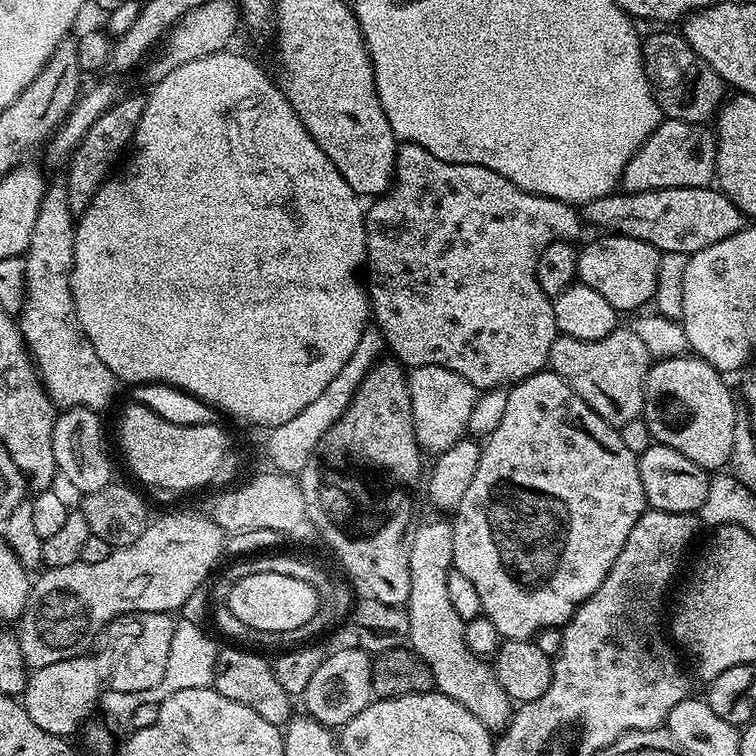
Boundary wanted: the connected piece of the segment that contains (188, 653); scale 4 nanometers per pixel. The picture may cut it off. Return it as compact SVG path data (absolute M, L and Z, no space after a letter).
M181 619L175 625L170 643L169 661L161 682L153 689L140 690L137 693L120 693L105 691L102 696L102 708L105 708L120 724L127 725L131 721L134 710L143 704L161 704L170 694L178 690L194 690L195 688L212 687L212 679L216 673L216 653L218 644L204 633L205 629L194 622Z

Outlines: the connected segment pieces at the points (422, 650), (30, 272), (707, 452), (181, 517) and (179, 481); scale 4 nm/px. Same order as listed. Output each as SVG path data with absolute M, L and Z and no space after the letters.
M428 520L410 536L410 598L406 605L410 648L429 667L439 691L466 706L466 710L470 710L470 714L474 714L474 718L481 720L490 730L503 730L512 719L514 704L508 699L506 690L502 690L491 663L483 656L475 656L470 646L466 646L466 621L458 618L458 610L454 610L448 593L448 574L454 568L454 542L451 523L444 520Z
M49 183L38 206L38 218L34 218L34 234L30 234L30 246L23 254L26 286L24 310L19 313L18 323L40 381L44 383L48 397L57 409L104 410L116 396L118 381L106 362L98 358L90 338L86 338L78 322L72 297L75 237L76 220L72 214L67 183Z
M695 354L671 356L656 360L648 369L644 383L644 414L642 419L650 426L650 434L657 444L665 444L678 454L686 454L690 462L705 470L720 470L729 463L738 404L732 401L732 392L724 385L725 377L714 366Z
M172 512L169 516L160 516L151 521L148 529L142 534L142 538L138 538L138 542L134 542L125 548L117 548L112 551L110 558L106 558L106 562L90 562L89 564L81 564L79 562L70 566L58 566L57 568L44 568L39 573L40 577L32 580L32 589L28 595L28 605L24 611L24 615L18 621L18 635L20 637L20 649L22 650L22 658L26 658L29 669L35 670L42 666L50 666L54 662L62 662L66 658L74 658L75 656L83 656L89 651L88 648L96 640L96 635L103 633L117 617L121 617L124 613L133 612L164 612L175 613L180 610L186 602L186 598L203 585L211 574L212 567L223 557L226 552L226 533L224 529L217 526L215 519L211 515L199 516L196 512Z
M129 402L120 416L120 448L128 468L144 484L152 488L169 488L172 492L188 492L191 488L211 485L214 470L222 456L230 451L228 436L219 428L219 423L206 425L175 425L160 418L153 410L137 403Z

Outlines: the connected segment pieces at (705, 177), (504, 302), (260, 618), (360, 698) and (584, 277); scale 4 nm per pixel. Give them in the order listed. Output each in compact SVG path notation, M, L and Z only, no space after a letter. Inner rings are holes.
M661 119L644 145L626 162L619 187L626 192L659 188L707 188L716 179L716 137L711 127Z
M401 143L396 149L396 167L392 169L391 186L383 196L375 197L367 205L364 214L366 246L368 247L366 295L370 301L371 319L375 327L380 329L380 335L384 337L387 351L401 365L409 369L422 366L442 366L446 370L454 370L454 374L466 378L466 382L470 382L478 390L511 386L520 380L530 378L536 372L545 371L550 346L555 342L558 333L552 311L532 312L532 296L538 298L544 296L542 286L538 286L536 281L538 257L542 254L542 250L546 250L546 246L550 246L555 240L579 241L580 224L582 225L581 213L573 205L567 204L565 200L546 198L522 190L514 186L514 182L502 178L502 174L494 174L494 170L486 166L446 162L442 158L434 158L434 154L430 154L430 150L422 146Z
M276 571L242 578L234 584L227 599L230 614L234 614L234 618L239 618L241 622L246 622L246 626L263 632L289 632L306 626L306 622L310 622L319 610L321 601L321 594L316 592L314 586L292 578L290 574Z
M359 646L351 647L340 648L337 652L329 651L325 655L322 666L318 666L310 682L306 682L302 697L303 711L333 730L343 729L355 716L362 714L362 710L366 710L366 706L374 699L371 688L373 657Z
M604 234L601 237L601 240L592 240L585 248L579 249L580 257L576 271L579 283L590 286L590 290L598 290L598 294L602 294L602 298L606 298L606 302L610 302L610 306L614 306L617 313L624 314L632 311L635 313L640 310L635 308L642 307L647 300L649 303L656 295L658 262L662 253L654 246L650 246L650 242L638 242L638 238L626 238L615 234Z

